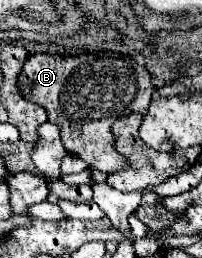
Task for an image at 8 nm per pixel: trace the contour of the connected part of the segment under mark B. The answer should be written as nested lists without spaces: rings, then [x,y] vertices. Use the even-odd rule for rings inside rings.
[[[29,56],[19,78],[17,88],[21,88],[21,96],[29,102],[35,102],[47,110],[49,122],[61,126],[61,140],[65,144],[65,150],[69,154],[79,156],[85,160],[93,170],[113,174],[119,170],[125,170],[129,166],[129,160],[121,156],[115,150],[115,140],[111,134],[111,124],[121,118],[129,116],[133,112],[147,112],[153,86],[151,86],[151,74],[147,68],[137,60],[125,60],[121,56]]]

